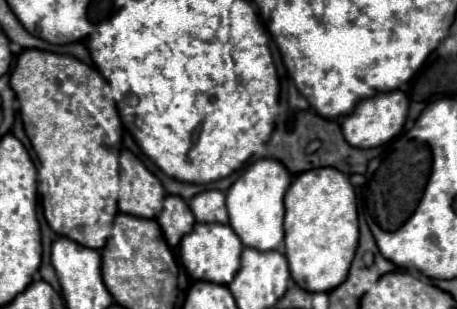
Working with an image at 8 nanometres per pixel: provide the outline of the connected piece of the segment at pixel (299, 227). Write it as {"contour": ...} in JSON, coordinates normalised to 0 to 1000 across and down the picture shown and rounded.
{"contour":[[[729,540],[650,566],[624,631],[624,825],[646,916],[681,948],[746,922],[772,845],[781,773],[781,663],[764,579]]]}

